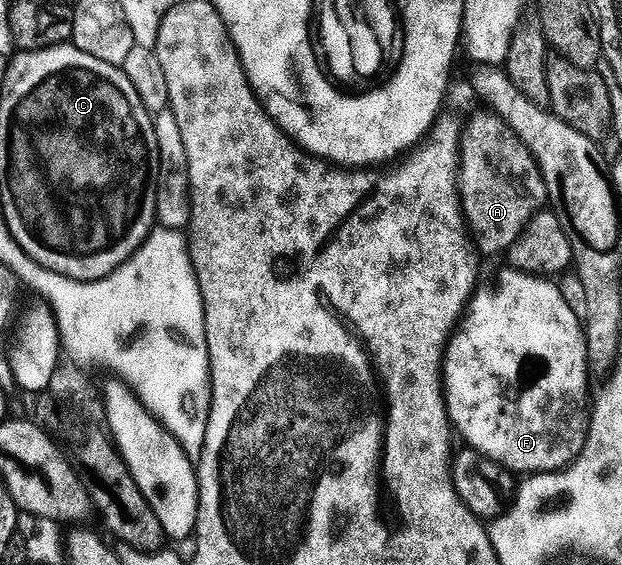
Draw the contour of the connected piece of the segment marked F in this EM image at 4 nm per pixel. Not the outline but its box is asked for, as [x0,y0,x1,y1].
[461,268,592,476]

